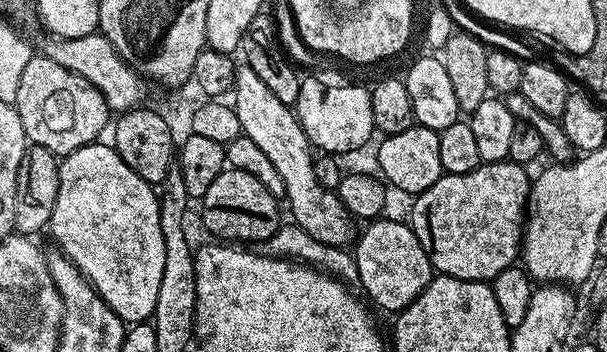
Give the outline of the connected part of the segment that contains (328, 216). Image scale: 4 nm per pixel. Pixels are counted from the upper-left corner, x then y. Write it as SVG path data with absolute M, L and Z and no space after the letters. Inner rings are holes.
M244 65L234 70L234 87L232 90L232 104L236 115L240 119L243 134L268 155L268 159L276 167L280 179L284 179L286 192L285 204L290 204L290 217L295 225L300 226L320 243L346 247L355 240L356 219L340 203L337 192L332 189L320 187L314 171L315 154L309 139L298 122L298 114L291 106L280 103L276 95L252 71ZM234 97L234 98L233 98ZM350 241L350 242L349 242Z

